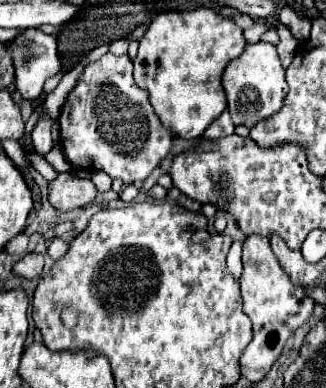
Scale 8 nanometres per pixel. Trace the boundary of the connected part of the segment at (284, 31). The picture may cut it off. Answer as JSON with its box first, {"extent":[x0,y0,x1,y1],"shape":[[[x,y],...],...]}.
{"extent":[276,25,297,70],"shape":[[[277,25],[276,29],[279,31],[279,37],[281,37],[281,43],[276,46],[276,50],[282,67],[286,70],[291,64],[296,53],[297,41],[296,39],[293,39],[291,31],[289,31],[285,25]]]}

